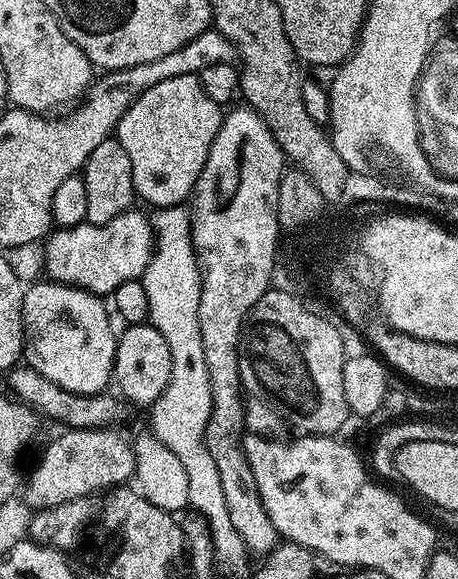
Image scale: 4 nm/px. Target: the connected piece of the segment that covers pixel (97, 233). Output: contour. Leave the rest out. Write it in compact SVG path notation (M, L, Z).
M131 207L103 225L83 223L71 229L55 228L44 241L46 250L42 257L46 260L45 276L59 285L73 285L75 289L86 289L95 295L113 295L121 284L139 280L148 267L150 256L154 254L156 234L151 218L136 210Z

